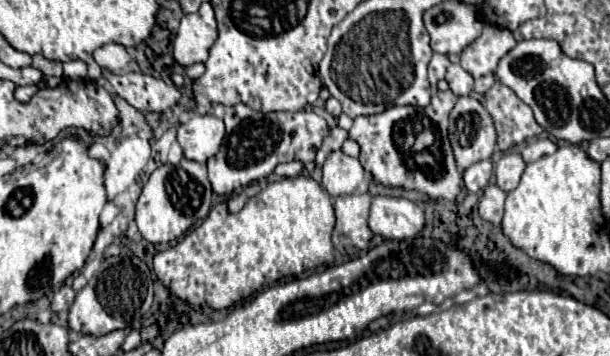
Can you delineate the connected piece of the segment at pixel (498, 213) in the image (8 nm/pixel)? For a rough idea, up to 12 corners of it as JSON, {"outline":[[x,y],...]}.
{"outline":[[486,186],[478,204],[480,216],[500,224],[504,216],[504,190]]}

